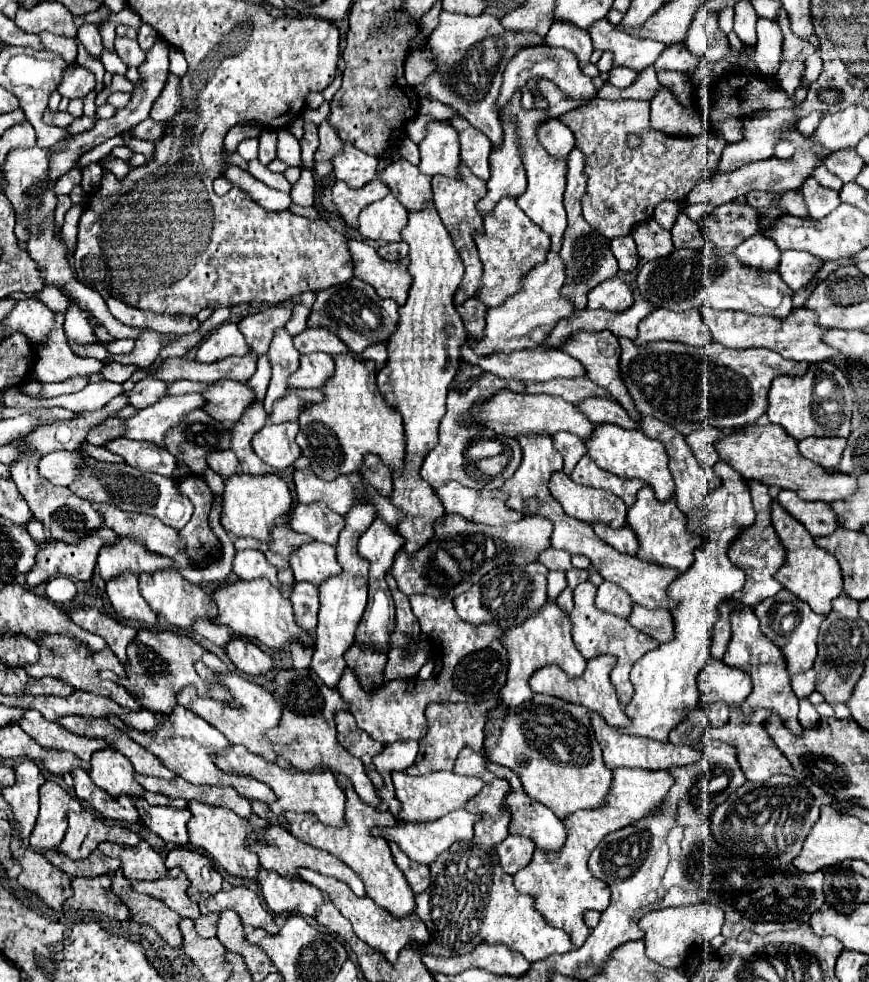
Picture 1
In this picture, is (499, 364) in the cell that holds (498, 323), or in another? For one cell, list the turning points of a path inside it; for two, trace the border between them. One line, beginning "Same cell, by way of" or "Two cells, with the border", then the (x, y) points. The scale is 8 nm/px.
Two cells, with the border (466, 344), (471, 346), (471, 349), (477, 355), (483, 357), (488, 357), (495, 353), (511, 354), (515, 351), (542, 345)

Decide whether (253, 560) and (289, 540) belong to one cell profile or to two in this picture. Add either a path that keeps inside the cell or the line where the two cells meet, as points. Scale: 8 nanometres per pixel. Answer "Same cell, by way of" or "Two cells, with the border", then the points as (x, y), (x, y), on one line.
Two cells, with the border (236, 550), (251, 548), (264, 551), (267, 561), (271, 565), (276, 566), (278, 578), (282, 586)

